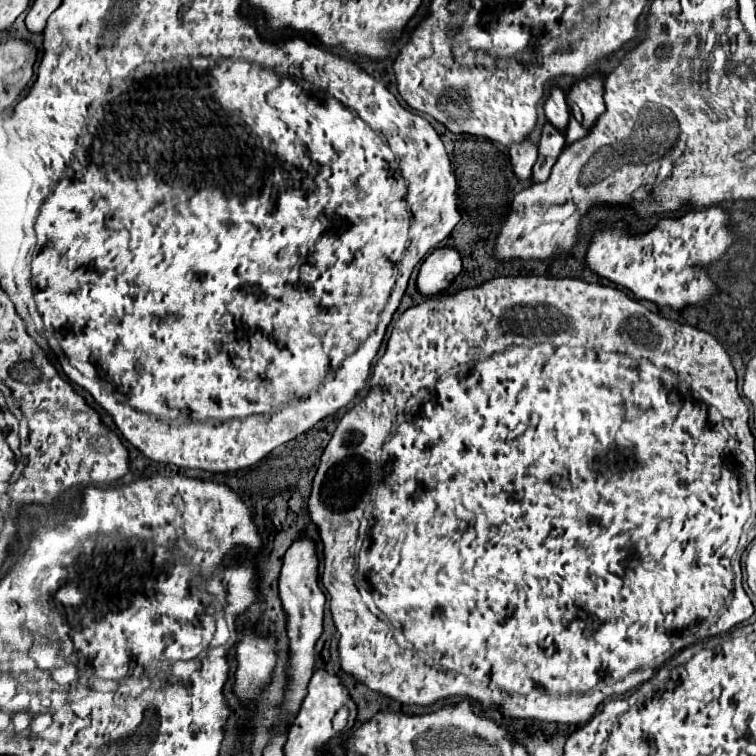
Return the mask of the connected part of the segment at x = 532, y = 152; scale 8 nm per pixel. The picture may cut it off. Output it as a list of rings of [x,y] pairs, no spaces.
[[[526,140],[522,144],[512,144],[510,146],[510,162],[512,170],[518,180],[528,180],[532,176],[532,166],[536,162],[536,146]]]

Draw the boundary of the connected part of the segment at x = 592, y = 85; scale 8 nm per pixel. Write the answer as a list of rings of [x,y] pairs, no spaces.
[[[594,74],[576,86],[572,86],[570,94],[566,96],[570,108],[570,124],[566,130],[566,144],[576,142],[578,138],[586,138],[590,126],[598,120],[604,112],[602,100],[602,74]]]

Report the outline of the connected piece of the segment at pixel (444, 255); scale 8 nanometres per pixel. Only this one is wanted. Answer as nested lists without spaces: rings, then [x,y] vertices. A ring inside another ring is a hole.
[[[436,248],[420,266],[416,288],[422,296],[434,298],[444,294],[444,290],[454,282],[454,278],[462,272],[460,254],[450,248]]]

